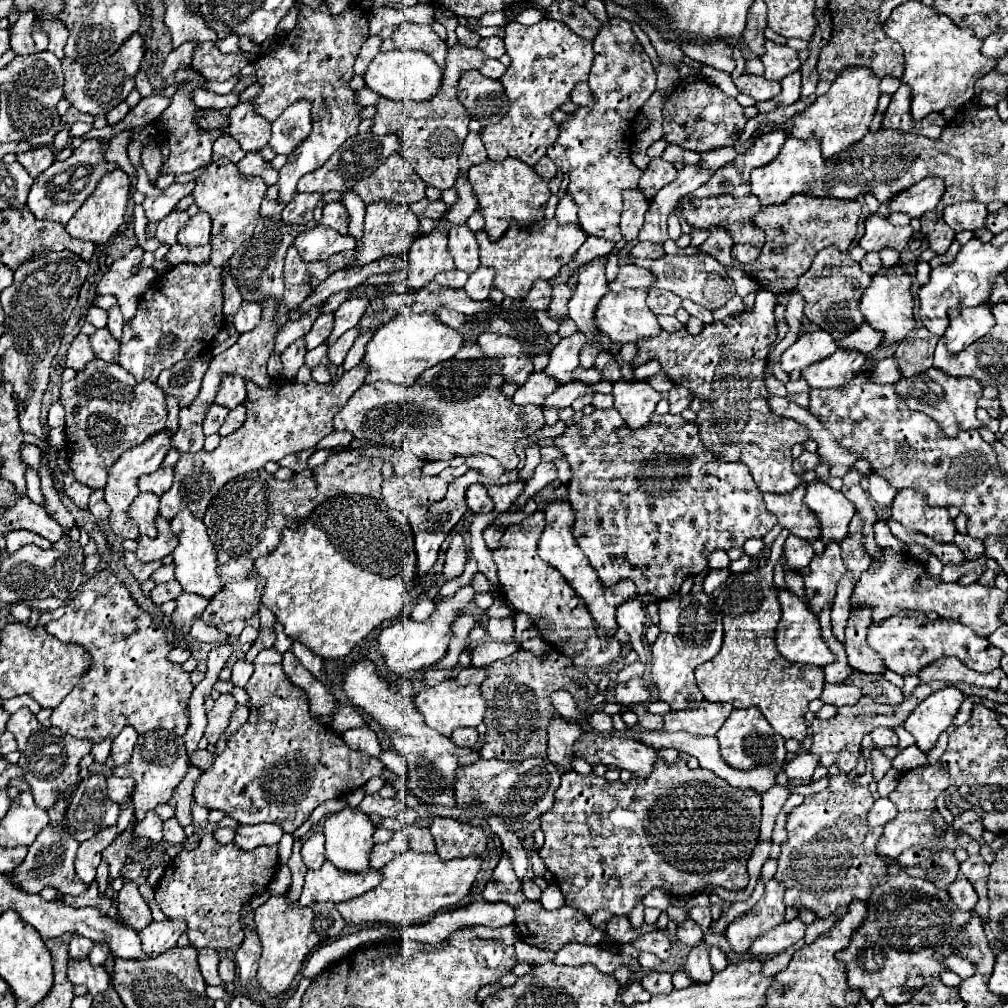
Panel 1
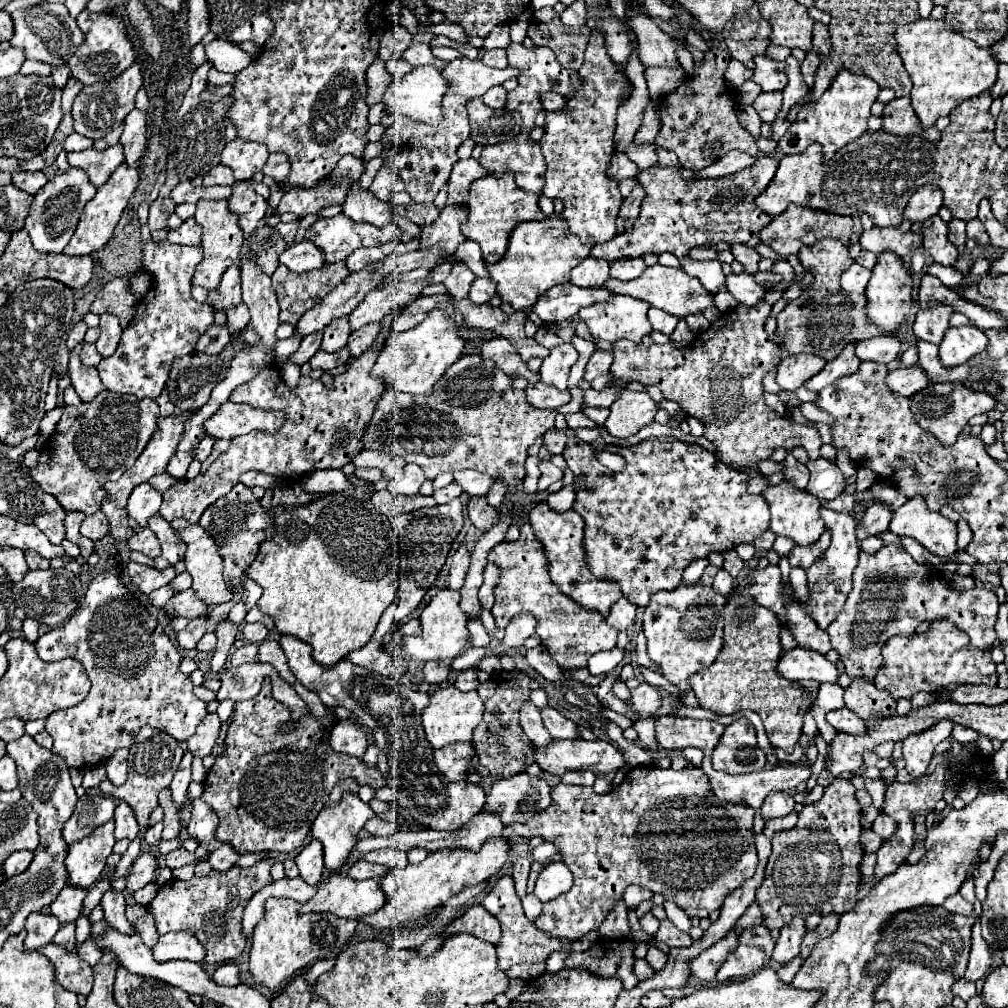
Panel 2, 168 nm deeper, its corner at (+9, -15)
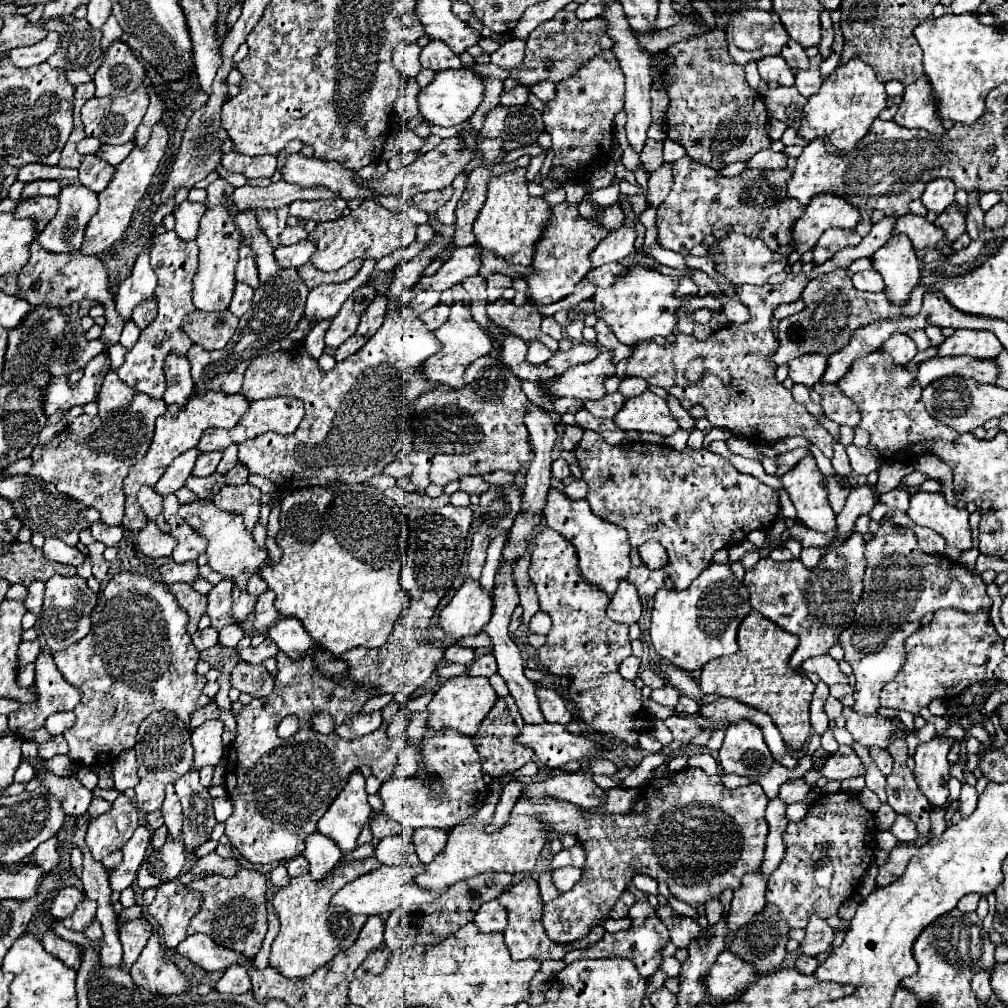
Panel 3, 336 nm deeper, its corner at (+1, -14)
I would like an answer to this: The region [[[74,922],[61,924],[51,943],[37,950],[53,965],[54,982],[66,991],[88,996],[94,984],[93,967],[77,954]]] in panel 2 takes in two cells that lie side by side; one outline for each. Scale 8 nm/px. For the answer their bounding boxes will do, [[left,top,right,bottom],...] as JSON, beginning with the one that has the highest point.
[[51,922,79,953],[37,943,94,996]]

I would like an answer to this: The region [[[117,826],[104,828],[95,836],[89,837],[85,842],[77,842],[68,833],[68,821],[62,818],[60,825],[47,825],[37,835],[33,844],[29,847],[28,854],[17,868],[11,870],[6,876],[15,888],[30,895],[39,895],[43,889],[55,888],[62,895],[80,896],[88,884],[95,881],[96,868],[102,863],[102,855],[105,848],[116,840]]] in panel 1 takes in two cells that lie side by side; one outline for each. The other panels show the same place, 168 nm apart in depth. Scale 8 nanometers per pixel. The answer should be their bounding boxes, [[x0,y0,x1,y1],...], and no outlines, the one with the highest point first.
[[6,816,87,896],[74,825,117,885]]

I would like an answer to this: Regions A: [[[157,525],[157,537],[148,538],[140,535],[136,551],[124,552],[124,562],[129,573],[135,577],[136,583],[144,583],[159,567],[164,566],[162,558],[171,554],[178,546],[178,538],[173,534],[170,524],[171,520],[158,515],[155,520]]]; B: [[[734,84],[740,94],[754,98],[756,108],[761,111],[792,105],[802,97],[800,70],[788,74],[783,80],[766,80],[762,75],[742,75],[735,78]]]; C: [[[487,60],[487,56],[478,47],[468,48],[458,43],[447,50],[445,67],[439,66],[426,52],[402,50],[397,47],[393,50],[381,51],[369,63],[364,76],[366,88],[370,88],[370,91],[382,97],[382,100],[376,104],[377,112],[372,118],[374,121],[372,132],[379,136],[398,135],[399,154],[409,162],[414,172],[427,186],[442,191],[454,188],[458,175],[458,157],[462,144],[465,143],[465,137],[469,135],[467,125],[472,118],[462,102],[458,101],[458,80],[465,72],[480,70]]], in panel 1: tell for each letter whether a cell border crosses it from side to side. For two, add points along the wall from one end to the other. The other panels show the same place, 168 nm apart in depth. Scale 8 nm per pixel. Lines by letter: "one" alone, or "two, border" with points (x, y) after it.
A: two, border (133, 554), (143, 561), (160, 560)
B: two, border (780, 80), (781, 87), (778, 93), (770, 99), (757, 103)
C: two, border (443, 67), (442, 89), (429, 100), (401, 101), (382, 97)

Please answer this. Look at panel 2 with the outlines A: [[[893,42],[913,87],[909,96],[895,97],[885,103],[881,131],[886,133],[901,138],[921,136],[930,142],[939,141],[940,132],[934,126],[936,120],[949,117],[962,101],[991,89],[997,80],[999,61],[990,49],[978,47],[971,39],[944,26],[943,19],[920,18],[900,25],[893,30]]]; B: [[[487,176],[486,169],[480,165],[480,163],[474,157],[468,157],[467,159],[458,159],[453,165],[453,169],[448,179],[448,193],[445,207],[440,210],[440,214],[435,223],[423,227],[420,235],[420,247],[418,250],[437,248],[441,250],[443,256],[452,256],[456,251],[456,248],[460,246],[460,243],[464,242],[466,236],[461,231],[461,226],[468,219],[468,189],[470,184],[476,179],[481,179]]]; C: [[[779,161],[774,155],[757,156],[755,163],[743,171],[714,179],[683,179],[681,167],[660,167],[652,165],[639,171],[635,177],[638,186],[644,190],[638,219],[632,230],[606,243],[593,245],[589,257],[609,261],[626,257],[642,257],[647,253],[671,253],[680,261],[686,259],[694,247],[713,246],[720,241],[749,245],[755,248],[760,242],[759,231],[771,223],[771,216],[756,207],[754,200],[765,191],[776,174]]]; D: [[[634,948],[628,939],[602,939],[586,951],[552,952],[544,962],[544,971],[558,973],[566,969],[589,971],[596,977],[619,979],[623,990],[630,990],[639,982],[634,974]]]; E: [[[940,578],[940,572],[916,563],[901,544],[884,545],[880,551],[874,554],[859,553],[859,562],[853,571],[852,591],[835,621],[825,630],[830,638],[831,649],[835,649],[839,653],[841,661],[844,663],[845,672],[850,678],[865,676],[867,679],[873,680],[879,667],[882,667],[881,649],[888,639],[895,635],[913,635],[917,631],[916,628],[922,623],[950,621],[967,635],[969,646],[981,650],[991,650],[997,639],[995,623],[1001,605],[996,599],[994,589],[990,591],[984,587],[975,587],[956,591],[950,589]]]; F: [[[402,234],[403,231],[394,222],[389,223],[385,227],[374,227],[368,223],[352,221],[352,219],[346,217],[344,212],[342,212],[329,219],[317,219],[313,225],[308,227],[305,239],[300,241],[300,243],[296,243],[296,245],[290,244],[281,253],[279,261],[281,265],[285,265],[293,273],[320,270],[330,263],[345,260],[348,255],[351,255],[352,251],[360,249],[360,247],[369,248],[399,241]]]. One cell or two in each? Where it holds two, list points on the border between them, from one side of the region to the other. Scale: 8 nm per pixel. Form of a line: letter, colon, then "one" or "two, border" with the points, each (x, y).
A: two, border (909, 96), (911, 107), (919, 123), (924, 128), (933, 126)
B: one
C: one
D: one
E: one
F: two, border (305, 239), (311, 240), (322, 251), (323, 256), (329, 263)

